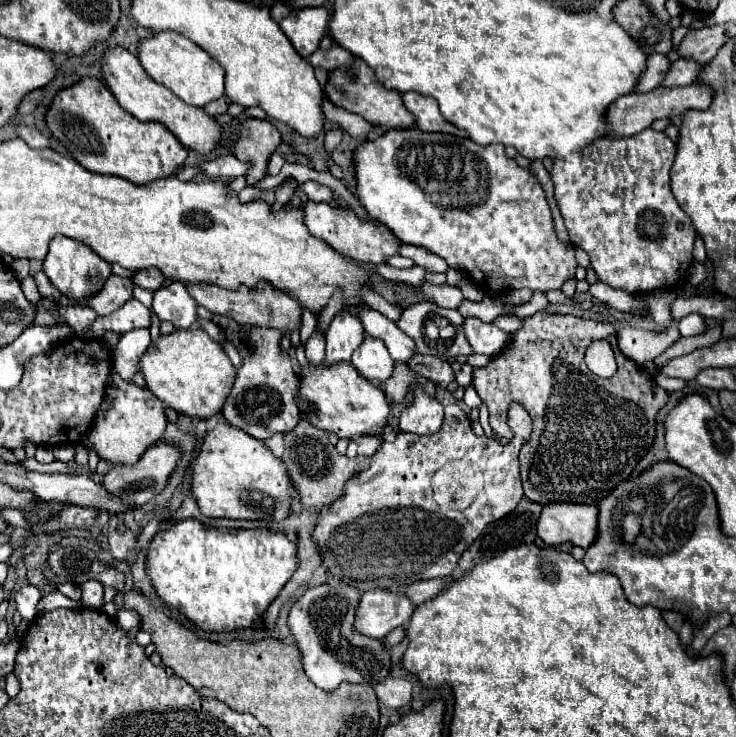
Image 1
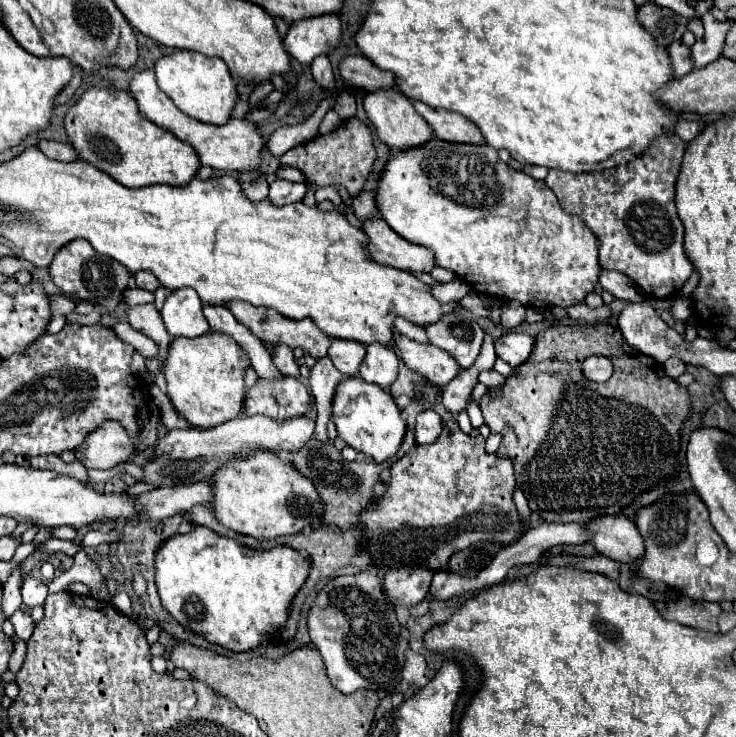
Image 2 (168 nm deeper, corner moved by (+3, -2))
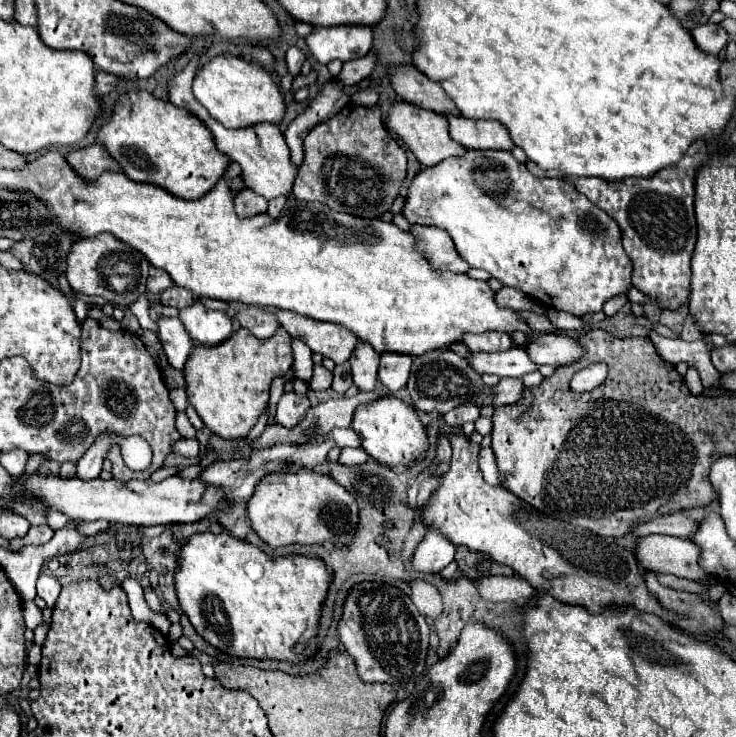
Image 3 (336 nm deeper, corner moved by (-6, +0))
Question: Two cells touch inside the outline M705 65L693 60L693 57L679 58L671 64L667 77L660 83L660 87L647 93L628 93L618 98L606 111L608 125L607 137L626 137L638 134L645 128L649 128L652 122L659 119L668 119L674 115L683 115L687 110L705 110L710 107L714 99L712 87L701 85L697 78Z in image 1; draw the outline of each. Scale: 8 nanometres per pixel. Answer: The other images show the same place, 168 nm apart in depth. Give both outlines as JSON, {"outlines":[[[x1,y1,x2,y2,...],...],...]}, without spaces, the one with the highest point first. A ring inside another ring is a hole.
{"outlines":[[[693,57,679,58,671,64,667,77,660,83,660,87,675,87,690,85,697,81,700,71,705,65,693,60]],[[696,81,690,85,675,87,657,87,647,93,628,93,618,98,606,111,608,125,607,137,626,137,638,134,645,128,649,128,652,122,659,119,668,119,674,115,683,115,687,110,705,110,710,107,714,99,712,87,701,85]]]}

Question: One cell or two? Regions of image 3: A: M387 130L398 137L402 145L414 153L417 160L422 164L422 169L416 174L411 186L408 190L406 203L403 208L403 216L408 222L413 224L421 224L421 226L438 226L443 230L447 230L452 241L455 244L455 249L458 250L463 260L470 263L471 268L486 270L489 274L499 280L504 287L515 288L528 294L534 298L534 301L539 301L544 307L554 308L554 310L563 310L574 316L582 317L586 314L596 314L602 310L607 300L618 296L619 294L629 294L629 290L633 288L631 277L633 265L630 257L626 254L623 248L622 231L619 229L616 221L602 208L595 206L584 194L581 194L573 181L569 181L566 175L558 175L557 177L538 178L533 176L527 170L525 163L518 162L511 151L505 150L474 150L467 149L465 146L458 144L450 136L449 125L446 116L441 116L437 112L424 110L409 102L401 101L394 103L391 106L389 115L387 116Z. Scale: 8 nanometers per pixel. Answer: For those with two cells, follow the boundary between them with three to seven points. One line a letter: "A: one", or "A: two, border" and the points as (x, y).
A: two, border (467, 149), (461, 156), (446, 157), (434, 165), (422, 167)

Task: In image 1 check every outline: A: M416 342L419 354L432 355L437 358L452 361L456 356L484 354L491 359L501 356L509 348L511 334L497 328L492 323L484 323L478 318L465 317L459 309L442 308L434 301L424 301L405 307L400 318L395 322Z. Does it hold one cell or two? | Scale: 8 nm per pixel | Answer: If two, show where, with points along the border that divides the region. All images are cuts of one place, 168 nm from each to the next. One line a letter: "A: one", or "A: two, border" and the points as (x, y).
A: two, border (465, 317), (463, 332), (469, 345), (475, 352)

